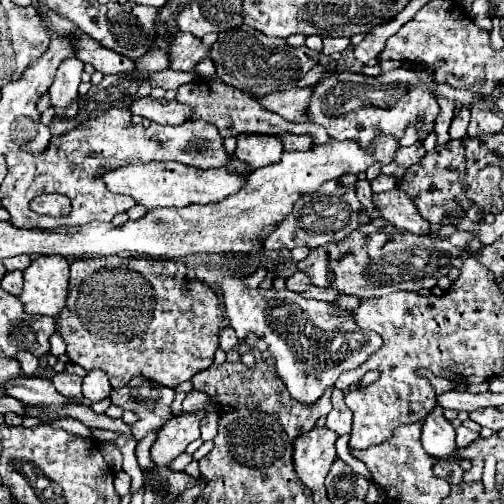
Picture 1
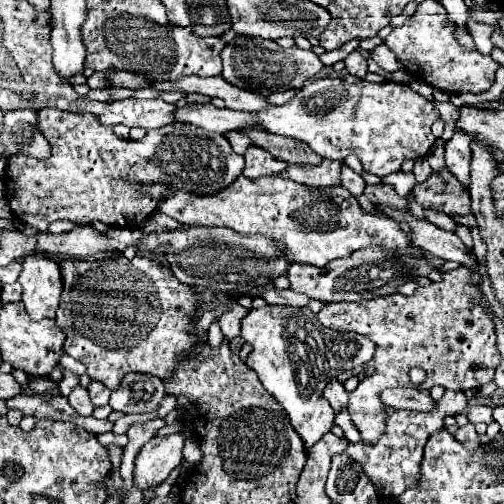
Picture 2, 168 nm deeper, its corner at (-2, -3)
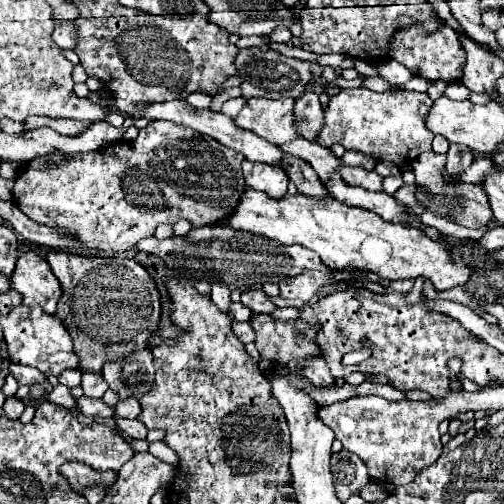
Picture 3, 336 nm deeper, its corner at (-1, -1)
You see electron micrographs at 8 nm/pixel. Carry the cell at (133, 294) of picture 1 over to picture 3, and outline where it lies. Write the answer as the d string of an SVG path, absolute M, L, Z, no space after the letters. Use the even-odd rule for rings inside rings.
M49 251L45 259L63 289L55 315L63 321L73 339L83 373L101 373L103 365L109 361L125 359L139 349L151 349L149 339L159 329L161 321L161 293L155 279L141 263L131 257L85 257L67 251Z

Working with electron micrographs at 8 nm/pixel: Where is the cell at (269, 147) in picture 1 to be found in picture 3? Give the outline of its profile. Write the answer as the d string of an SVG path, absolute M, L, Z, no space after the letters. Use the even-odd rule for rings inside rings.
M243 161L243 175L245 183L251 189L265 191L273 199L281 199L287 193L289 179L287 175L273 165L261 165L259 161Z

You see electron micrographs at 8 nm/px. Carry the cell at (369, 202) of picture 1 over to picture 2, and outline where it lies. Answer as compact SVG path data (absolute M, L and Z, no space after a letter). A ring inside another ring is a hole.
M342 165L340 177L342 177L342 185L344 185L352 195L362 195L366 183L364 183L364 179L362 179L358 173L354 173L348 165Z

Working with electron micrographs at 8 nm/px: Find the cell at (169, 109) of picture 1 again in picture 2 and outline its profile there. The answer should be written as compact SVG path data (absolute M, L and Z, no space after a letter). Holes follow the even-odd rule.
M332 77L310 81L298 89L288 103L256 113L218 109L212 103L188 103L176 111L176 121L190 123L212 133L260 127L274 135L298 139L322 159L344 159L354 153L364 171L376 173L378 177L400 171L404 159L426 157L434 145L430 127L438 117L438 109L406 85L394 81L360 81L356 85L348 85L342 79Z

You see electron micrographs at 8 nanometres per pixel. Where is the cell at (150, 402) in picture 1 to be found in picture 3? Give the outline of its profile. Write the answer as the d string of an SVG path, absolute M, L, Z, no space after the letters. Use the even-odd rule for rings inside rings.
M145 349L115 363L107 363L103 377L109 383L109 387L119 395L119 399L141 399L147 393L147 389L155 385L153 355Z

